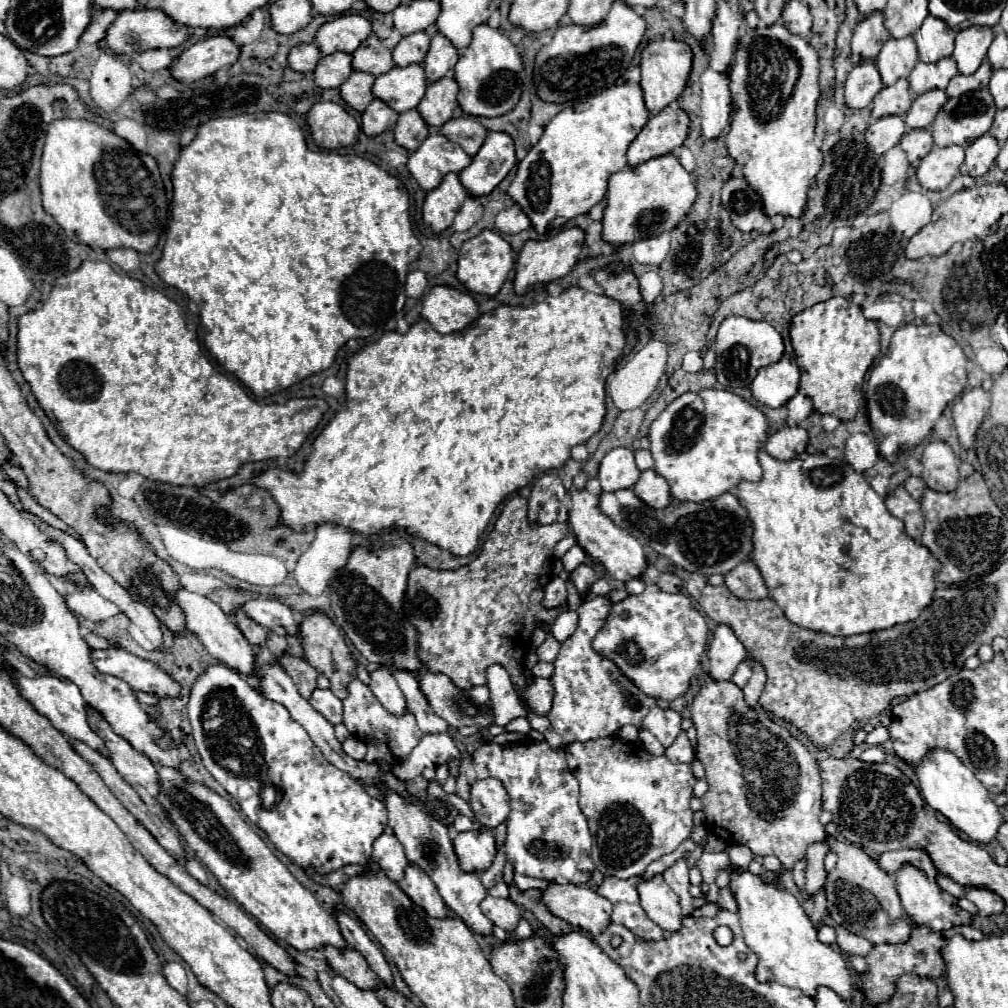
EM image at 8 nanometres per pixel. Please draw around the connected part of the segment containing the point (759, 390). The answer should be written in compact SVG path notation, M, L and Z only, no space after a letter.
M781 359L773 365L759 369L757 377L751 383L753 397L767 407L785 405L799 387L799 367L787 359Z

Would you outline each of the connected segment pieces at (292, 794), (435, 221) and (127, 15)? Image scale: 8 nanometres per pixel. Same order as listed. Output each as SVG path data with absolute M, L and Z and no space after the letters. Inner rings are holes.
M217 663L217 665L211 665L211 667L207 667L199 677L197 677L197 681L195 681L195 685L191 687L191 697L189 697L189 723L191 723L191 727L193 727L193 739L195 739L195 747L197 747L197 751L199 751L199 755L201 755L201 759L203 759L203 765L205 765L205 769L215 777L215 781L217 783L221 783L223 787L225 787L225 791L241 805L241 811L247 815L247 819L251 821L251 823L255 823L259 829L263 829L267 835L269 835L269 839L273 841L273 845L283 853L283 855L287 855L295 865L299 865L299 867L309 867L309 865L313 865L313 869L317 871L317 873L329 873L329 871L337 871L337 869L341 869L343 865L349 865L349 863L359 863L359 865L365 865L369 859L371 859L371 845L373 845L373 841L383 833L383 829L385 829L385 825L387 825L387 809L385 809L385 805L379 801L379 799L375 799L375 797L371 797L357 781L353 781L345 771L339 771L337 767L331 767L331 763L327 763L327 759L323 757L323 753L315 747L315 743L309 739L309 735L307 735L307 731L297 723L297 721L293 721L291 719L291 715L289 715L289 711L281 705L281 703L275 703L275 701L271 701L271 699L267 699L267 697L263 697L257 689L253 689L235 669L231 669L231 667L227 667L227 665L221 665L221 663ZM211 699L219 699L221 703L223 703L223 713L227 715L227 719L233 719L233 723L241 723L241 731L253 741L253 747L251 747L251 755L253 755L253 763L245 769L245 765L243 765L243 761L241 761L241 757L223 757L221 761L217 761L213 755L213 749L209 749L207 747L207 735L205 735L205 729L203 729L203 723L201 723L201 715L205 713L205 709L207 709L207 705L209 705L209 701Z
M457 173L445 175L443 183L439 187L435 187L435 191L427 193L427 199L423 205L425 225L431 227L431 231L435 231L435 233L441 233L447 227L451 227L455 213L463 205L465 197L467 197L467 191L461 185L459 175Z
M127 9L117 15L113 25L109 27L105 35L105 43L109 49L113 49L119 55L131 55L133 51L147 51L147 49L159 49L159 47L179 47L189 37L189 27L183 23L173 21L165 11L161 9Z

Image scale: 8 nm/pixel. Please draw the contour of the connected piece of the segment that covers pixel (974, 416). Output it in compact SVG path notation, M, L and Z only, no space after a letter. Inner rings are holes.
M973 387L953 401L953 421L959 441L965 449L973 447L975 431L989 411L989 393L983 387Z

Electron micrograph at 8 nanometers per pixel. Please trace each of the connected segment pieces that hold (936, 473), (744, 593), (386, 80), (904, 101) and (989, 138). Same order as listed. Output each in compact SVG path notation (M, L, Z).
M929 441L923 449L923 481L933 491L953 491L959 485L959 457L945 441Z
M747 561L739 563L735 569L731 569L725 575L725 585L729 591L741 599L765 599L767 587L759 575L759 569Z
M413 63L407 67L393 67L391 71L379 75L373 85L373 95L383 99L397 113L403 113L419 105L425 89L427 77L423 75L423 65Z
M899 79L895 85L891 87L883 87L873 103L871 103L871 115L873 119L879 119L879 117L885 117L885 115L905 115L909 111L913 103L913 95L911 95L911 89L909 89L909 83L907 79Z
M985 133L979 139L975 139L967 149L965 149L965 165L967 173L971 177L981 177L989 171L989 167L995 163L995 157L999 155L999 141L991 135Z

